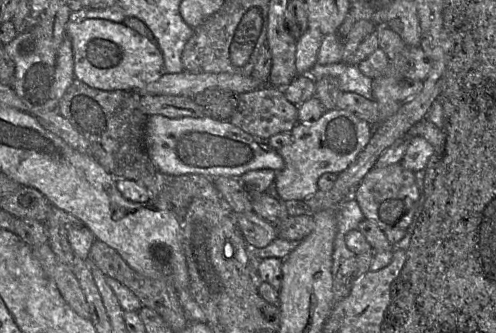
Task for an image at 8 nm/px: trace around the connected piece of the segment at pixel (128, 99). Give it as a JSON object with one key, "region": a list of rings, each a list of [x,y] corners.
{"region":[[[75,79],[58,101],[57,111],[85,138],[91,156],[116,180],[131,180],[147,189],[150,203],[175,212],[183,218],[187,207],[196,197],[223,199],[214,178],[201,174],[171,175],[161,172],[149,157],[144,133],[148,116],[140,108],[137,91],[104,91]]]}

